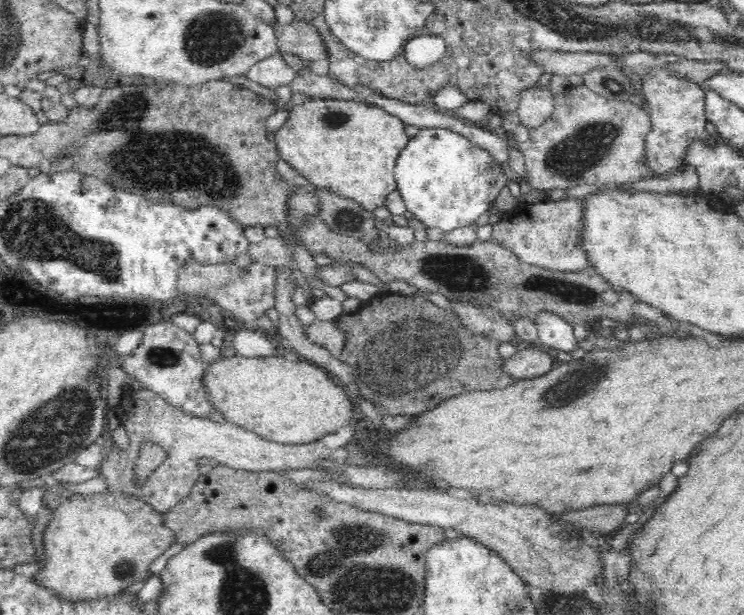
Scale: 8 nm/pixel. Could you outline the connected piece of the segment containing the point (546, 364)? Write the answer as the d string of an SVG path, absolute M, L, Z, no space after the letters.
M519 346L514 356L503 359L501 371L515 381L532 379L548 374L556 366L553 353L543 347Z

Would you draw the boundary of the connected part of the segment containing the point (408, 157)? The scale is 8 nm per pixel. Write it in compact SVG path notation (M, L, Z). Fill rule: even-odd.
M447 128L422 129L417 139L410 140L407 147L400 152L394 172L397 191L401 194L410 217L421 222L425 230L440 230L444 238L456 228L476 228L483 222L510 181L502 165L492 154L470 142L469 138Z

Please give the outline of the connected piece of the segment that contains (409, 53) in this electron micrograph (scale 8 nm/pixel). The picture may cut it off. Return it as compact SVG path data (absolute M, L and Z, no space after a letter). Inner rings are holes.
M420 35L404 46L405 58L414 69L423 70L436 65L447 52L445 41L438 36Z

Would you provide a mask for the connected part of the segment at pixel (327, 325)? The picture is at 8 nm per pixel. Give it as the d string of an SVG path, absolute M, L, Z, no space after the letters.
M315 319L310 326L305 326L304 330L306 338L312 344L325 348L334 358L339 358L345 345L345 336L335 321Z

